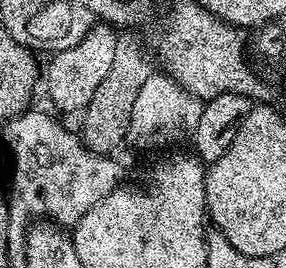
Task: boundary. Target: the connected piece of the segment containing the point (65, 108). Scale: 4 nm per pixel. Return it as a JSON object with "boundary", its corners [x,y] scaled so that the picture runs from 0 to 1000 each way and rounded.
{"boundary":[[[357,86],[336,90],[248,187],[182,198],[171,272],[154,272],[150,328],[171,340],[171,373],[203,403],[196,414],[280,422],[332,366],[332,336],[346,336],[346,306],[374,291],[374,261],[388,261],[388,228],[402,220],[402,172],[416,134],[392,101]]]}

